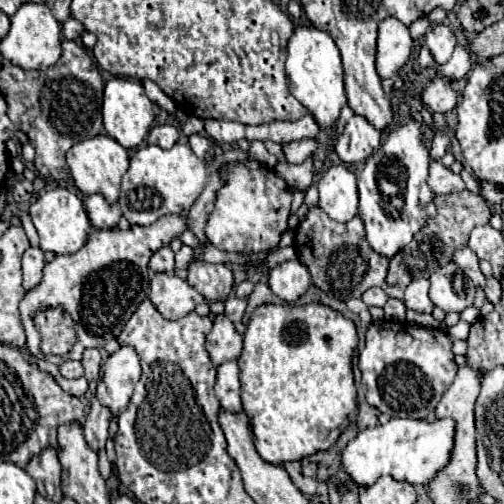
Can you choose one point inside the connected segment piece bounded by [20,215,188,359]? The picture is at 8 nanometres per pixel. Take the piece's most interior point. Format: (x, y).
(100, 286)

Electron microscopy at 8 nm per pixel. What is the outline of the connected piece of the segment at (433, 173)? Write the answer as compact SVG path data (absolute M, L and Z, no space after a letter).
M432 161L430 163L430 175L428 175L428 187L432 189L434 195L446 195L446 193L462 191L464 181L460 179L460 175L454 175L442 163Z

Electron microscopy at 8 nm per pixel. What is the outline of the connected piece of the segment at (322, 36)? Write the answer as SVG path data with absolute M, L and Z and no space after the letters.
M296 27L288 43L286 75L290 93L312 113L324 131L332 131L340 117L340 109L346 105L346 91L342 83L342 61L336 43L326 31L316 27Z

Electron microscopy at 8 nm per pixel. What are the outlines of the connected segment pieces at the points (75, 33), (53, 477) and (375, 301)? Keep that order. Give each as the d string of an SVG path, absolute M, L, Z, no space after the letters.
M70 17L70 19L62 25L62 35L64 35L66 39L70 39L70 41L78 41L78 39L82 37L82 33L84 33L84 27L82 27L82 23L76 21L74 17Z
M46 449L42 451L40 455L36 455L28 467L26 467L26 473L36 481L38 485L38 493L42 497L48 497L46 493L46 485L52 483L56 489L60 487L60 461L58 461L58 455L54 449Z
M374 287L374 289L368 289L366 293L362 293L362 301L368 305L368 307L384 307L384 303L388 301L388 295L384 293L382 287Z

